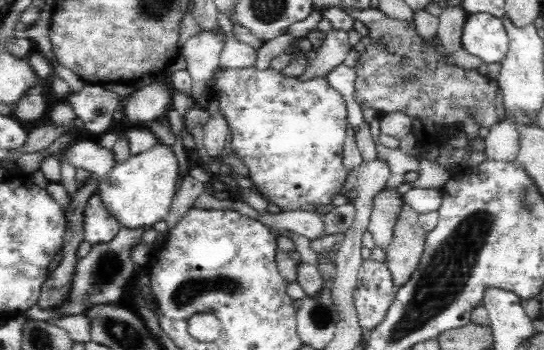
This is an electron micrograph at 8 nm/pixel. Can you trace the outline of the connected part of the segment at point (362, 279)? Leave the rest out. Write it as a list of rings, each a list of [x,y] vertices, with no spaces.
[[[369,258],[362,260],[353,299],[364,334],[381,323],[393,303],[396,291],[385,261],[373,261]]]

